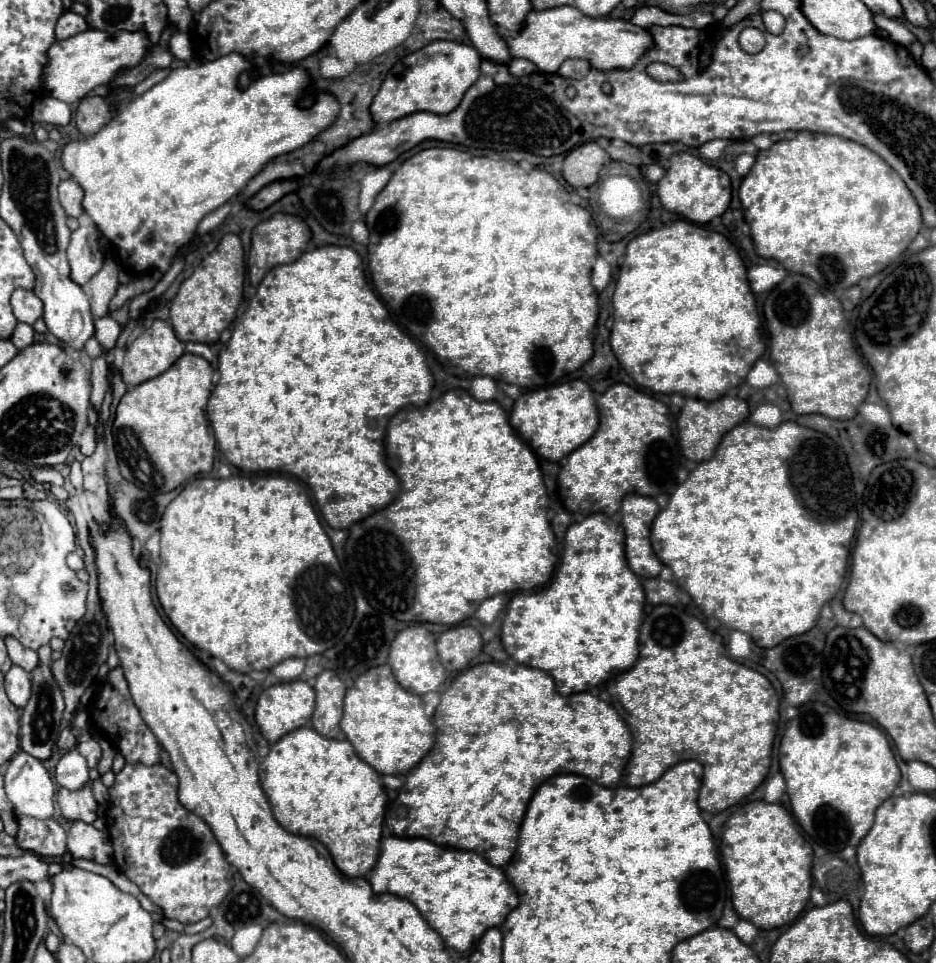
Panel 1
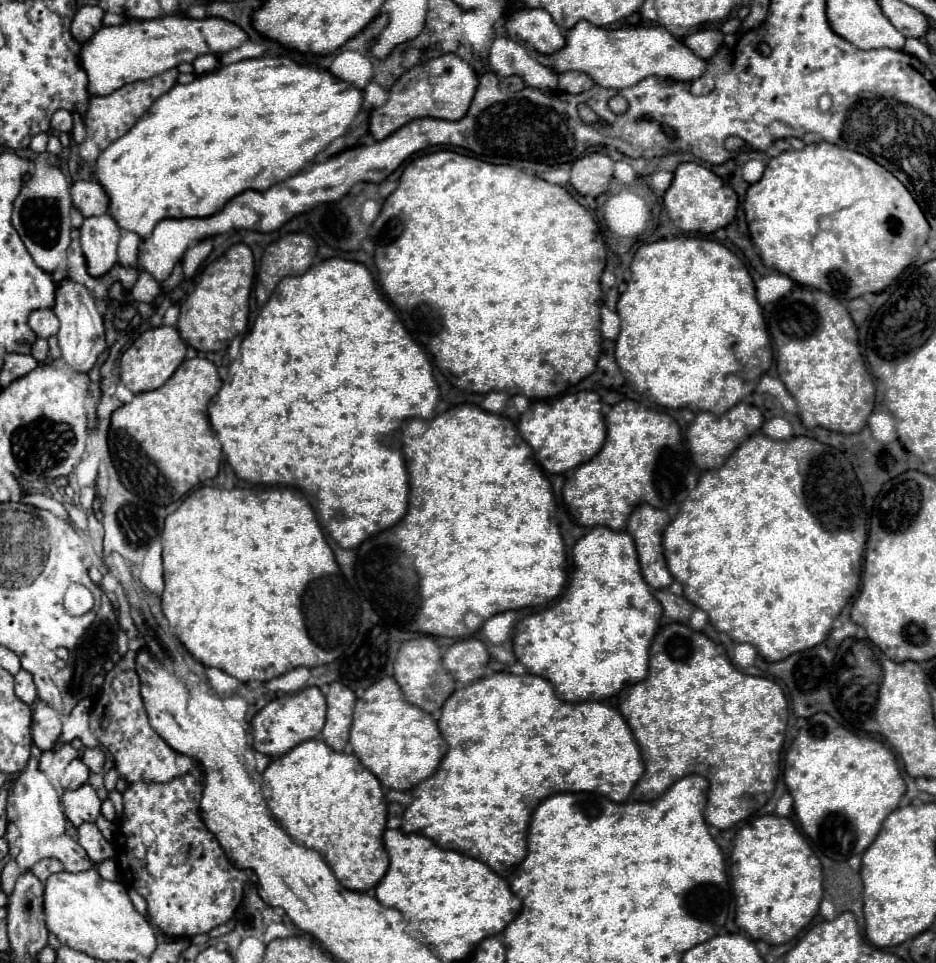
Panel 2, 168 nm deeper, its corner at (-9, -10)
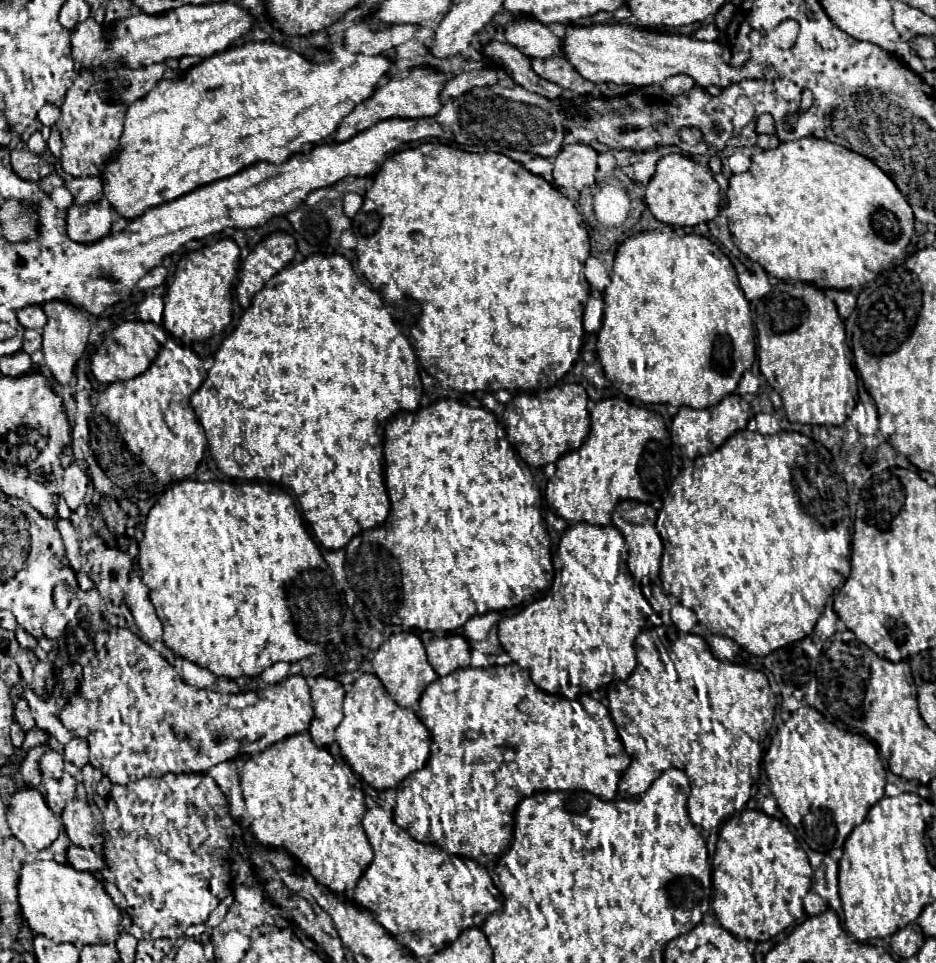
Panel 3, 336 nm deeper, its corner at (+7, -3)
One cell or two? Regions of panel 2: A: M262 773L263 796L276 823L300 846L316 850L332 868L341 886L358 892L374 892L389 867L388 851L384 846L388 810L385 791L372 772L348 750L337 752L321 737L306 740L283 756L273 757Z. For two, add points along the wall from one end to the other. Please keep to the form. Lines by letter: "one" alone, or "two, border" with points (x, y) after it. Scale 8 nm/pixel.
A: one

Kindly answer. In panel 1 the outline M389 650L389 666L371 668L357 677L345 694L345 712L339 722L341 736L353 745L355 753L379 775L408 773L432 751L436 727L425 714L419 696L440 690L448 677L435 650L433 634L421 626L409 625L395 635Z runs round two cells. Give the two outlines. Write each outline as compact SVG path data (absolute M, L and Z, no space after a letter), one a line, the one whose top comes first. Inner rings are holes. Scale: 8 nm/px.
M415 624L415 626L409 625L409 628L404 627L395 635L395 640L393 640L390 649L388 654L389 667L391 667L392 674L395 675L401 688L411 692L411 694L416 694L416 696L423 696L427 692L440 690L441 684L448 677L448 673L443 670L442 662L437 656L435 638L425 626Z
M387 664L371 668L357 677L353 688L347 690L345 694L345 712L339 722L341 736L347 739L353 745L355 753L363 762L367 762L379 775L408 773L414 766L432 751L436 742L436 727L431 722L431 718L425 714L423 700L407 692L396 681L395 675L392 674L391 667Z

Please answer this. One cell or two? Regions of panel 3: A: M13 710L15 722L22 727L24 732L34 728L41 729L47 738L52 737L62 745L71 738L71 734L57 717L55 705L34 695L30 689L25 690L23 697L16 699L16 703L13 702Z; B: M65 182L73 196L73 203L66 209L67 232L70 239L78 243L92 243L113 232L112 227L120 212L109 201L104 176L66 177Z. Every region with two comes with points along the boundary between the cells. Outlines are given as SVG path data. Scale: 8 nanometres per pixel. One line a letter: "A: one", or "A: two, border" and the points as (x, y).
A: two, border (23, 697), (32, 714), (35, 727)
B: two, border (106, 198), (83, 204), (75, 200), (73, 201)

